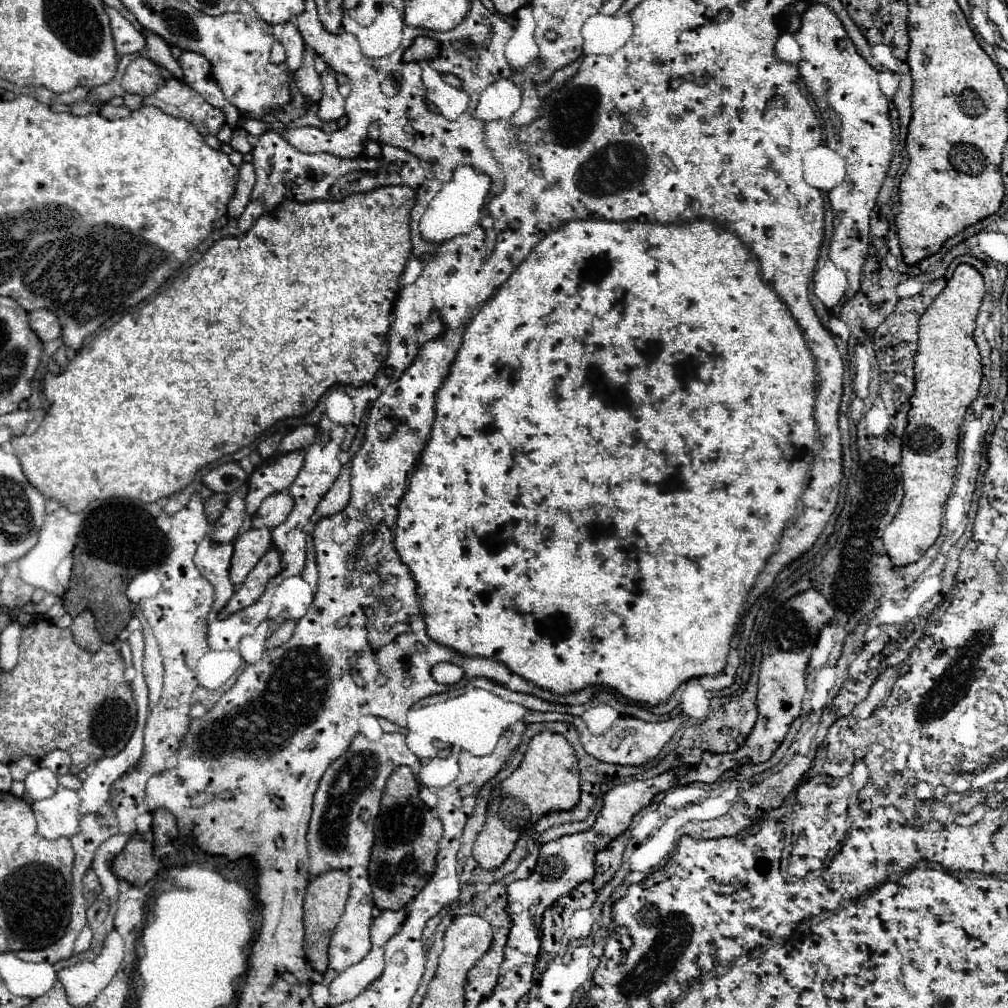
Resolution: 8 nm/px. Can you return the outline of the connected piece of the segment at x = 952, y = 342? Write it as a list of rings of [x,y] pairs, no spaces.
[[[958,265],[946,289],[920,317],[918,351],[914,357],[916,389],[908,427],[902,437],[902,483],[904,499],[894,521],[882,535],[886,557],[898,567],[916,563],[938,539],[944,503],[954,483],[958,465],[960,423],[966,409],[978,397],[982,363],[972,339],[978,307],[984,297],[984,279],[972,265]]]

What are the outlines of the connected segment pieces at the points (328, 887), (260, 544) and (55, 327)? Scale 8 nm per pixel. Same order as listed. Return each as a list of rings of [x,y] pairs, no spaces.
[[[328,871],[318,877],[310,879],[310,885],[306,889],[304,897],[304,927],[306,927],[306,939],[304,939],[304,951],[306,959],[310,961],[312,969],[318,973],[324,973],[328,967],[328,943],[330,935],[344,913],[344,905],[350,893],[350,877],[344,871]]]
[[[250,529],[234,541],[230,579],[234,585],[244,583],[260,557],[272,547],[272,529]]]
[[[36,309],[28,317],[30,317],[32,329],[36,331],[36,335],[40,337],[42,343],[48,343],[48,341],[54,341],[54,339],[60,337],[62,325],[60,325],[60,319],[58,319],[58,315],[54,311]]]

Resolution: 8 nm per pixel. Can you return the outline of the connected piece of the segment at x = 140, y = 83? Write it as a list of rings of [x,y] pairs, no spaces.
[[[136,57],[124,77],[122,77],[122,87],[126,89],[126,93],[136,93],[136,95],[150,95],[158,89],[158,85],[162,83],[162,75],[158,65],[154,65],[148,57]]]

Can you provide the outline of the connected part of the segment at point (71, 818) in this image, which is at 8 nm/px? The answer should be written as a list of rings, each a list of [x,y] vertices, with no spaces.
[[[60,787],[54,797],[32,805],[38,819],[38,833],[46,839],[72,837],[80,829],[80,797],[76,791]]]

